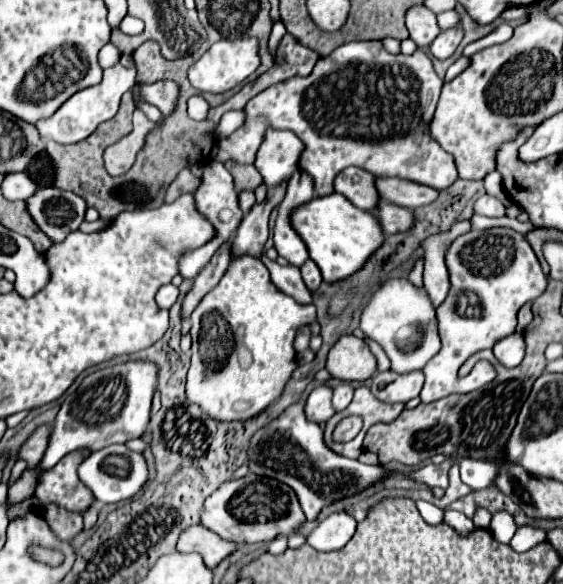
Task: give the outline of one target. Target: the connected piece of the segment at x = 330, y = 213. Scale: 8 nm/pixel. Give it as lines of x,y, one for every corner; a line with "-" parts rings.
340,193
316,197
310,203
298,207
292,215
292,225
306,243
310,259
318,265
326,283
338,283
358,273
368,257
374,253
374,249
378,249
378,245
382,245
384,241
378,217
374,213
354,207

